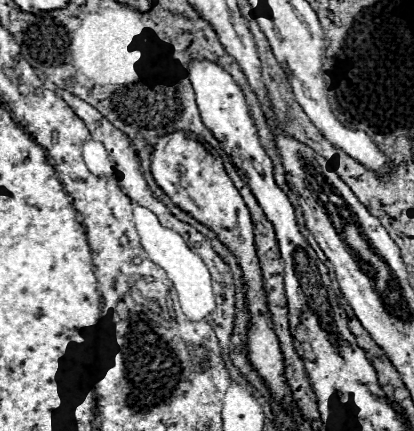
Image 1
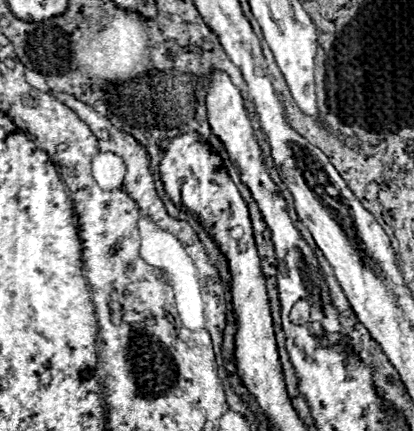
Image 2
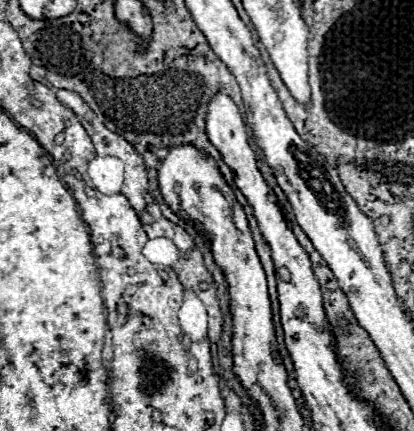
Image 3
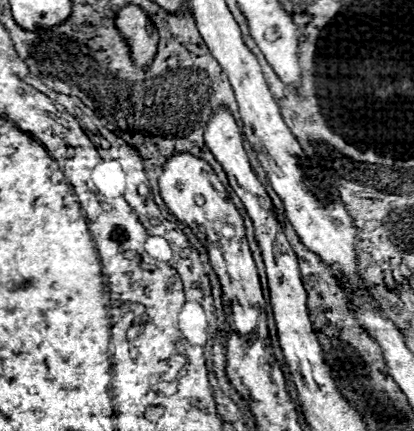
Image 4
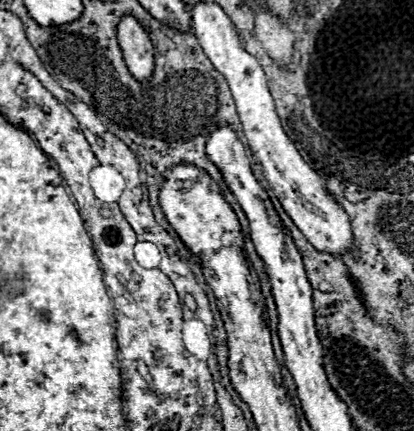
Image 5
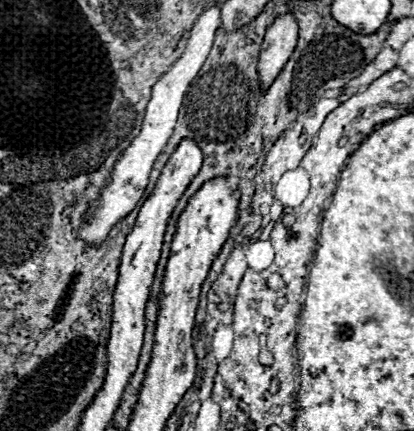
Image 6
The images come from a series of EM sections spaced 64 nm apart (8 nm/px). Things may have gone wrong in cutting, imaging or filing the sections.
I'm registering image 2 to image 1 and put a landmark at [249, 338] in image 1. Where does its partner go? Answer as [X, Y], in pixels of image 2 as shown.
[246, 343]

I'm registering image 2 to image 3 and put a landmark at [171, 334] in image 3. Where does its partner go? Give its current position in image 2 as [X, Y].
[169, 332]

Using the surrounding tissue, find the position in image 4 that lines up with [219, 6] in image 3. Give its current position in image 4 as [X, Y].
[216, 4]

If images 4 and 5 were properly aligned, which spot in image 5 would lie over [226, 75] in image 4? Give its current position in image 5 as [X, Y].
[226, 77]

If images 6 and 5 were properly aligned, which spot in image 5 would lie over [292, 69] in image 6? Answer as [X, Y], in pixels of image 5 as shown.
[120, 78]

